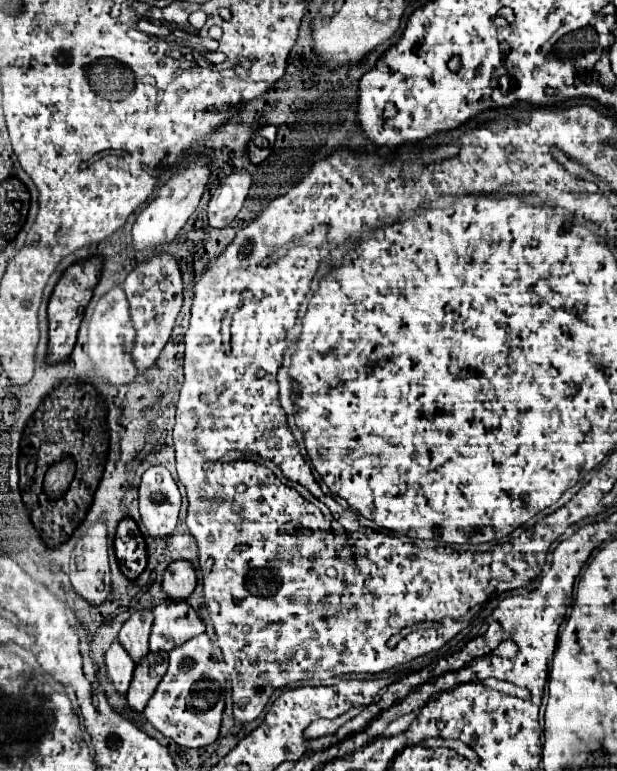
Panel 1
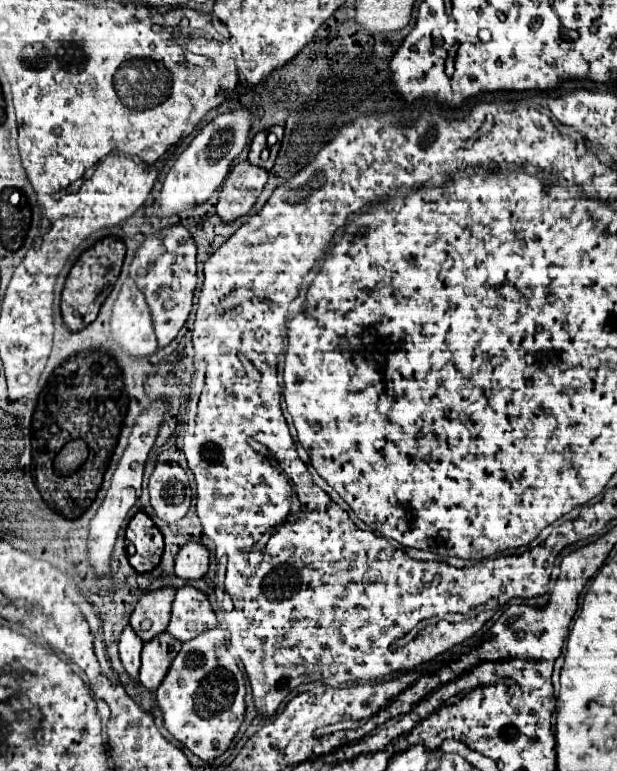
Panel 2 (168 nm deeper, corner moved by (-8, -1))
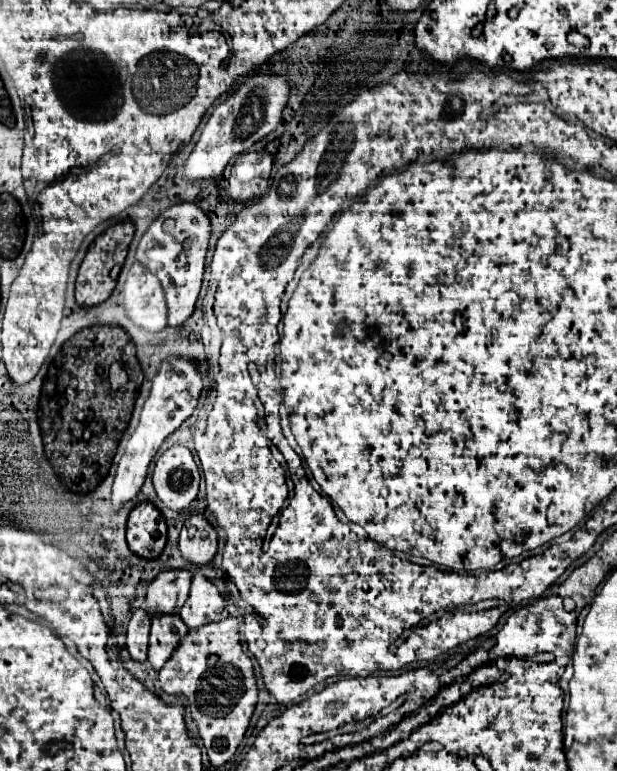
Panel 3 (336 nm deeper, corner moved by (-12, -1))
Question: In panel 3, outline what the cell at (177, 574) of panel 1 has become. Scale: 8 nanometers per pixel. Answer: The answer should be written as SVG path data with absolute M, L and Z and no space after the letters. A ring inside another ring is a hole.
M191 515L187 517L181 535L179 535L179 551L181 555L191 561L205 565L217 553L217 533L205 515Z

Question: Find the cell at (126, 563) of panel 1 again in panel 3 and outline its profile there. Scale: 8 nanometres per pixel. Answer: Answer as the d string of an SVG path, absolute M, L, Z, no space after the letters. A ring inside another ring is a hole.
M145 501L131 509L127 521L129 549L143 559L157 559L167 543L167 525L161 511Z

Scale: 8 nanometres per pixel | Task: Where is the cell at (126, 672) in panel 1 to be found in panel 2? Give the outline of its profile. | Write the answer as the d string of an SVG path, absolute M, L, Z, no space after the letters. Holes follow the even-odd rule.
M125 627L125 631L121 633L121 639L119 639L119 657L121 657L123 667L131 679L139 677L141 649L143 649L141 639L137 639L137 635L131 627Z

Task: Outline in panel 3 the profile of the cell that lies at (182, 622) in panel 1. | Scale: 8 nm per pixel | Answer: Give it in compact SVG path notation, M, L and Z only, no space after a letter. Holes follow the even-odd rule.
M195 573L189 599L185 601L179 615L185 621L185 625L189 629L193 629L193 627L201 627L205 623L221 621L229 613L227 613L227 603L221 597L219 589L207 577Z

